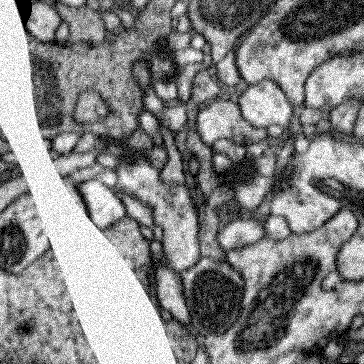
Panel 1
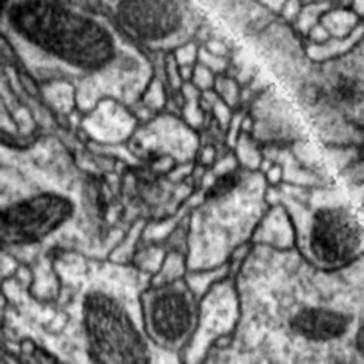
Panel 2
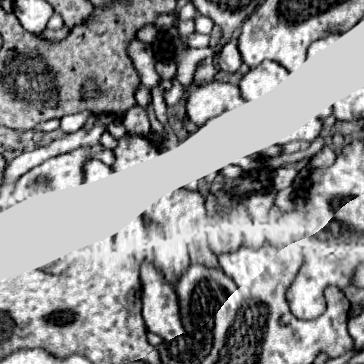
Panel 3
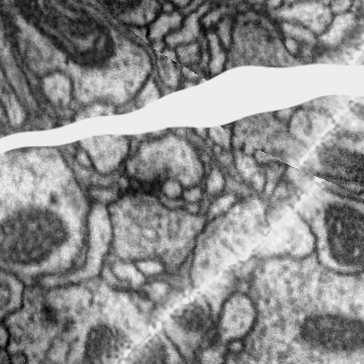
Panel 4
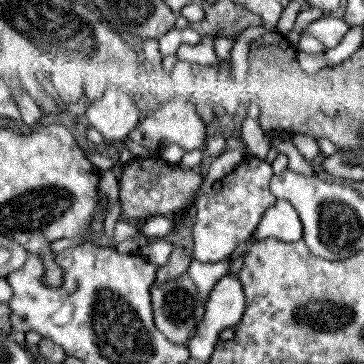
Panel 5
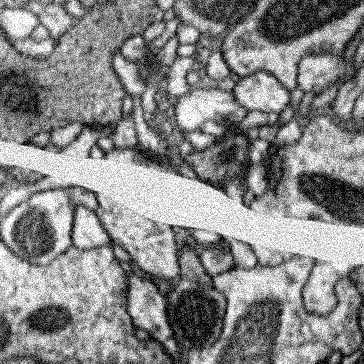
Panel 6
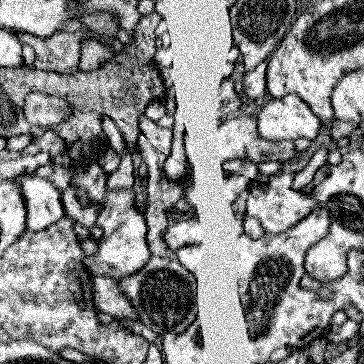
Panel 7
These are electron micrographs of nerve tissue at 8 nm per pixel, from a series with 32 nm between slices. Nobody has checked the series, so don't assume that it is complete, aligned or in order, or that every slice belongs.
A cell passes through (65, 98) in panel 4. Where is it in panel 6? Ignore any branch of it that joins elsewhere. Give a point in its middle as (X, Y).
(314, 73)

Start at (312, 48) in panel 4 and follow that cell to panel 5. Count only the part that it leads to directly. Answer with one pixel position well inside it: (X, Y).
(311, 46)

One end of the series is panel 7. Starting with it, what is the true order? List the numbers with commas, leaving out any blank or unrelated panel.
7, 1, 3, 6, 2, 5, 4

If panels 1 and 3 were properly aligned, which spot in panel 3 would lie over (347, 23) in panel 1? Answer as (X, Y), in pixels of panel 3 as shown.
(339, 0)

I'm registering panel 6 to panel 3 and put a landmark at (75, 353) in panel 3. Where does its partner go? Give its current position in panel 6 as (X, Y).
(66, 355)

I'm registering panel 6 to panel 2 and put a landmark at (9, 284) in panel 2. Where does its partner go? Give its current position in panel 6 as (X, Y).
(354, 295)

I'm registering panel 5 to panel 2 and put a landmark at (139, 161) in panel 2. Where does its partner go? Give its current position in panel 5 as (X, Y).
(146, 152)

